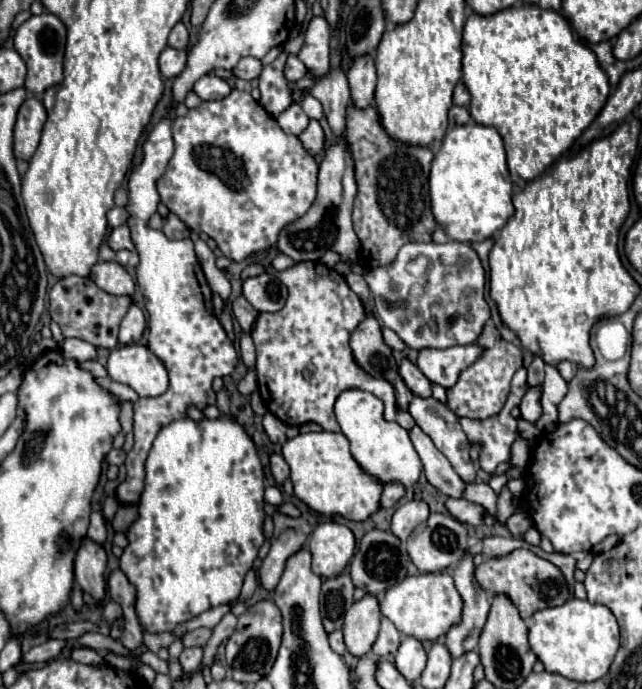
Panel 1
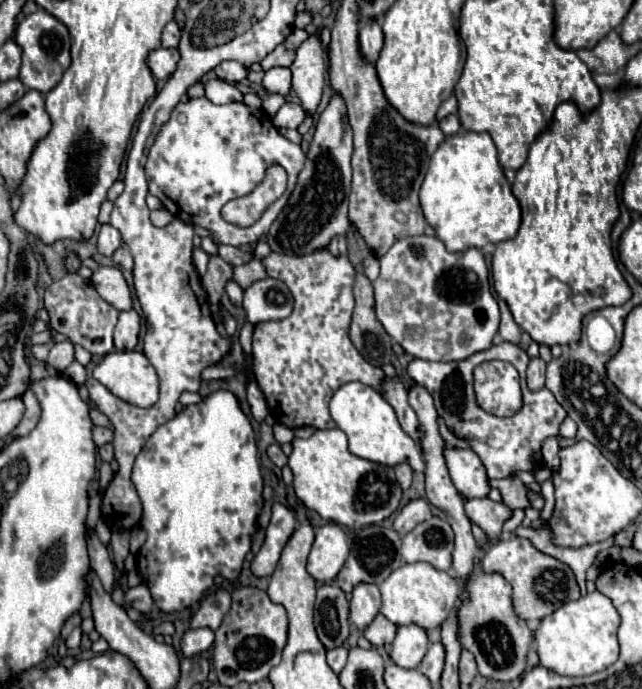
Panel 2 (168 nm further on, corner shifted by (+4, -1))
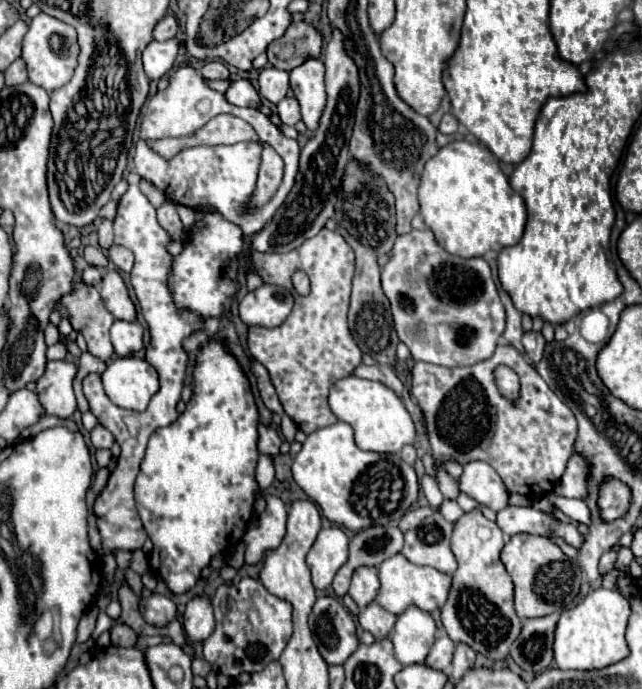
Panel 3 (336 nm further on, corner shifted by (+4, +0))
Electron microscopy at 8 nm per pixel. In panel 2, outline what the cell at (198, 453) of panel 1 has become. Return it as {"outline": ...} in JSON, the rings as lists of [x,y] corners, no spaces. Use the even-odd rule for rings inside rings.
{"outline":[[[215,390],[211,392],[209,396],[205,396],[199,404],[191,404],[191,406],[185,406],[173,420],[169,420],[167,424],[159,426],[151,438],[147,440],[147,444],[143,446],[141,454],[137,456],[135,460],[135,466],[133,466],[133,474],[131,474],[131,480],[137,488],[137,494],[139,494],[139,500],[143,504],[143,520],[141,520],[141,528],[145,530],[147,534],[147,542],[143,546],[143,550],[147,552],[153,552],[153,556],[147,556],[147,564],[139,564],[143,576],[145,576],[145,586],[151,590],[151,596],[155,600],[155,606],[163,612],[179,612],[183,608],[189,608],[193,604],[197,604],[205,594],[209,594],[211,586],[213,586],[213,578],[217,572],[221,572],[227,580],[237,580],[239,572],[241,572],[241,566],[243,566],[243,560],[247,556],[247,552],[251,550],[251,536],[255,532],[255,524],[257,524],[257,516],[263,508],[263,498],[261,498],[261,490],[263,490],[263,480],[261,480],[261,470],[258,458],[258,448],[255,432],[253,432],[253,426],[249,422],[249,418],[245,416],[245,412],[241,410],[239,406],[239,400],[233,392],[229,390]]]}

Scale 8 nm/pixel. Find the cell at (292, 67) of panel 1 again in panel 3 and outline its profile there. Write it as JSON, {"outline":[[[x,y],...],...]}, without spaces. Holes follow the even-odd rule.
{"outline":[[[265,67],[259,73],[259,93],[271,101],[279,103],[289,91],[289,73],[275,69],[275,67]]]}

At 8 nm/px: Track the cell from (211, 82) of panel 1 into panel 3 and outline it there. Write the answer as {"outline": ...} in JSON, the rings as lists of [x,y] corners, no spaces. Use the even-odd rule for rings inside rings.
{"outline":[[[247,79],[231,81],[229,89],[223,95],[231,105],[237,105],[237,107],[253,107],[253,109],[257,109],[261,105],[257,91],[253,89],[253,85]]]}

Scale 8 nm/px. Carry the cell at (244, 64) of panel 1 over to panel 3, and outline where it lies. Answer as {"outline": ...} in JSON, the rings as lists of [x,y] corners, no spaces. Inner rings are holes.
{"outline":[[[209,61],[203,69],[201,75],[205,79],[229,79],[229,69],[223,61]]]}

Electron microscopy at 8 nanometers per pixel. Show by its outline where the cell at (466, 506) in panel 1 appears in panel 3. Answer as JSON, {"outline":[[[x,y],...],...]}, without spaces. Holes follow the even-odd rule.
{"outline":[[[507,505],[497,513],[497,525],[509,537],[517,533],[559,535],[575,549],[581,545],[581,533],[573,523],[561,523],[555,519],[549,519],[543,511],[535,511],[533,507]]]}

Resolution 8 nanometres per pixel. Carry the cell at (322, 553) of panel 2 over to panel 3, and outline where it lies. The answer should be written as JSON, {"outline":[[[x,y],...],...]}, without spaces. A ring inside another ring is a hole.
{"outline":[[[341,527],[321,529],[307,559],[313,575],[315,589],[327,589],[335,577],[335,573],[347,561],[347,545],[349,537]]]}

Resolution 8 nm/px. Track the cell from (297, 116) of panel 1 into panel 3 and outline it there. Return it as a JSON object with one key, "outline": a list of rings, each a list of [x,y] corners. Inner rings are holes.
{"outline":[[[285,97],[283,101],[277,103],[277,113],[279,113],[279,119],[281,123],[285,125],[295,125],[301,115],[299,115],[299,103],[295,97]]]}

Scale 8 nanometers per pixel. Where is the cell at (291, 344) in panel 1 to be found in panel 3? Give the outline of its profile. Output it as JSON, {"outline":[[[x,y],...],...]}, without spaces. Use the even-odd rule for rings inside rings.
{"outline":[[[323,229],[313,239],[307,239],[297,251],[289,253],[253,253],[251,265],[265,283],[279,283],[295,297],[293,313],[283,325],[265,329],[249,329],[249,351],[269,371],[271,383],[285,413],[297,423],[303,433],[313,433],[333,425],[337,417],[329,409],[327,393],[333,383],[351,375],[361,365],[361,349],[351,337],[347,325],[347,307],[351,295],[351,279],[355,271],[353,249],[339,233]],[[301,269],[311,279],[311,293],[299,295],[291,283],[291,275]]]}

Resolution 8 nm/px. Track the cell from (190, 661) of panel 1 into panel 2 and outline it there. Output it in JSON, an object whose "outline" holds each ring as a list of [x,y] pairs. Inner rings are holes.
{"outline":[[[195,628],[185,630],[181,638],[181,650],[185,656],[195,656],[209,650],[213,644],[213,630],[211,628]]]}

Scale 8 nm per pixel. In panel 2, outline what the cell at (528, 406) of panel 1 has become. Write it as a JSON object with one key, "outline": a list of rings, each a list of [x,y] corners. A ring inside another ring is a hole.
{"outline":[[[537,356],[537,358],[531,358],[529,360],[529,366],[527,366],[527,386],[531,390],[539,390],[545,386],[545,362]]]}

